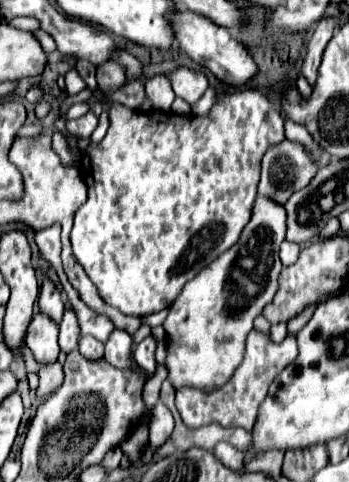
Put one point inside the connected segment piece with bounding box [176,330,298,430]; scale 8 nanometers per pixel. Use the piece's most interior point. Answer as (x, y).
(236, 404)

